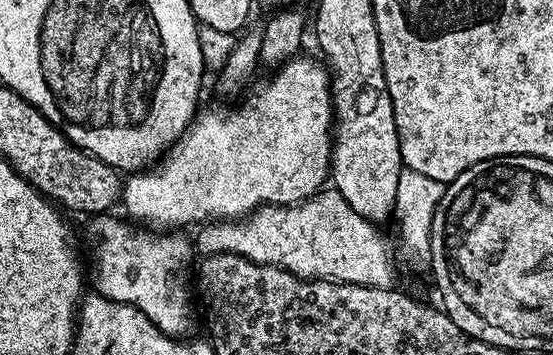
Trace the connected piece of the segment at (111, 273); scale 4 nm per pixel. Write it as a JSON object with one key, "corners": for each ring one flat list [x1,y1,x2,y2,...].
{"corners":[[111,216,92,217,87,226,87,242,91,245,89,274,95,277,94,289,110,302,124,302,145,312,168,338,186,339,186,334,195,326,191,315,193,262,191,266,190,244,179,232,152,232,136,228,122,217,107,217]]}

